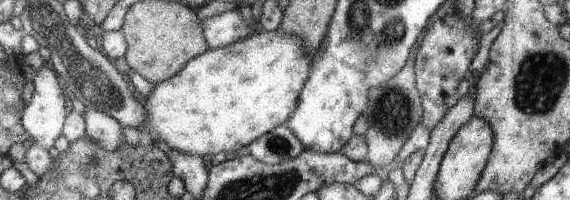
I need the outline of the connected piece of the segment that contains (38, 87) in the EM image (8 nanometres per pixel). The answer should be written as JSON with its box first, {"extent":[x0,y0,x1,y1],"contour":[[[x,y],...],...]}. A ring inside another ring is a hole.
{"extent":[21,67,65,149],"contour":[[[41,67],[34,72],[33,92],[21,121],[33,142],[49,149],[54,146],[65,118],[65,100],[54,70]]]}

